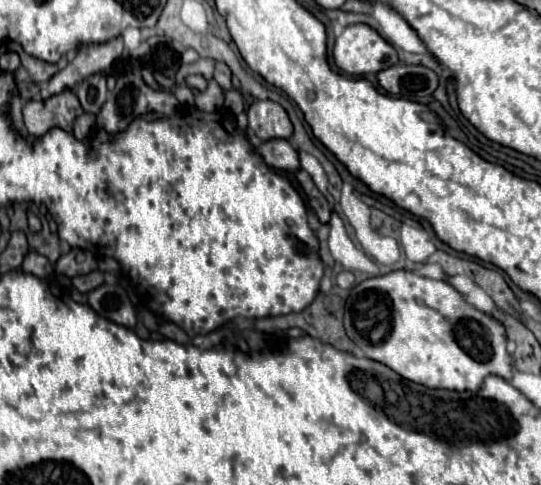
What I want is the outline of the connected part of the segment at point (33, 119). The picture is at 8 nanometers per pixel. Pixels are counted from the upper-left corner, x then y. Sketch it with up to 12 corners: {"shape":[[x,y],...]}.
{"shape":[[71,90],[45,102],[31,100],[23,106],[25,128],[33,138],[51,128],[71,132],[83,114],[79,102],[63,108]]}

